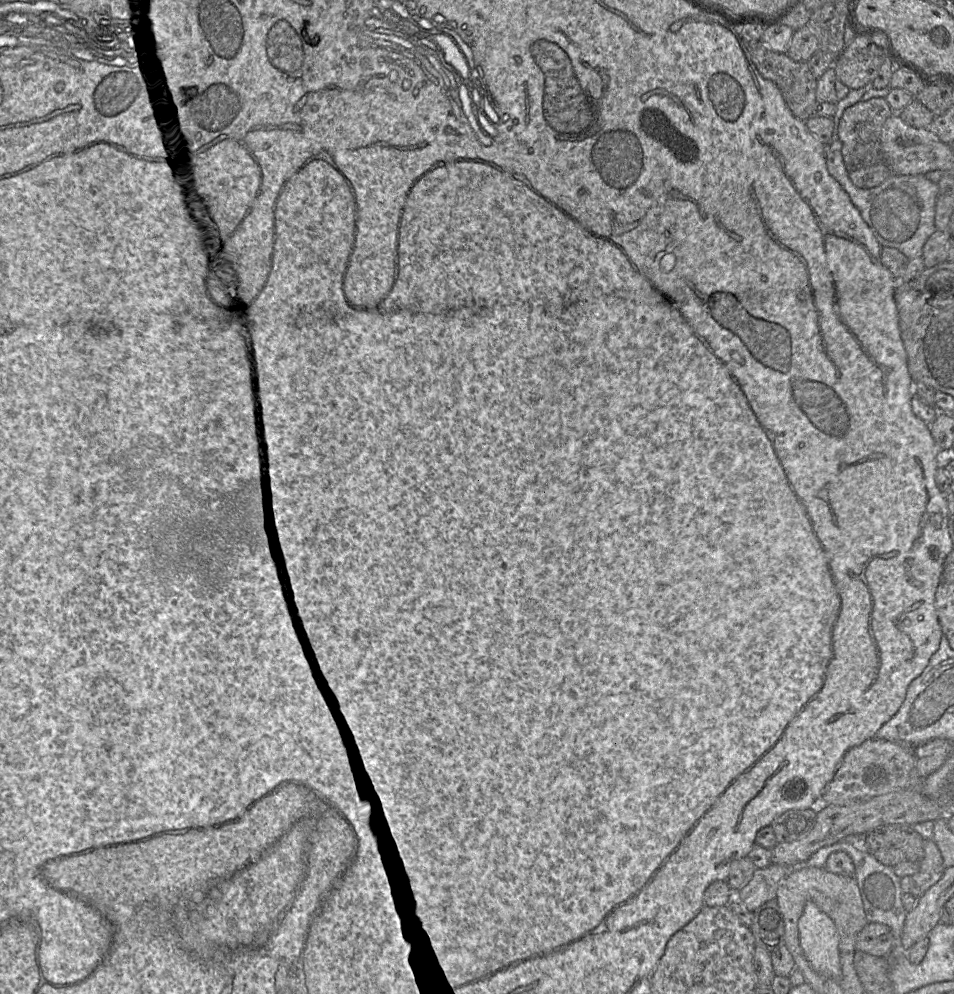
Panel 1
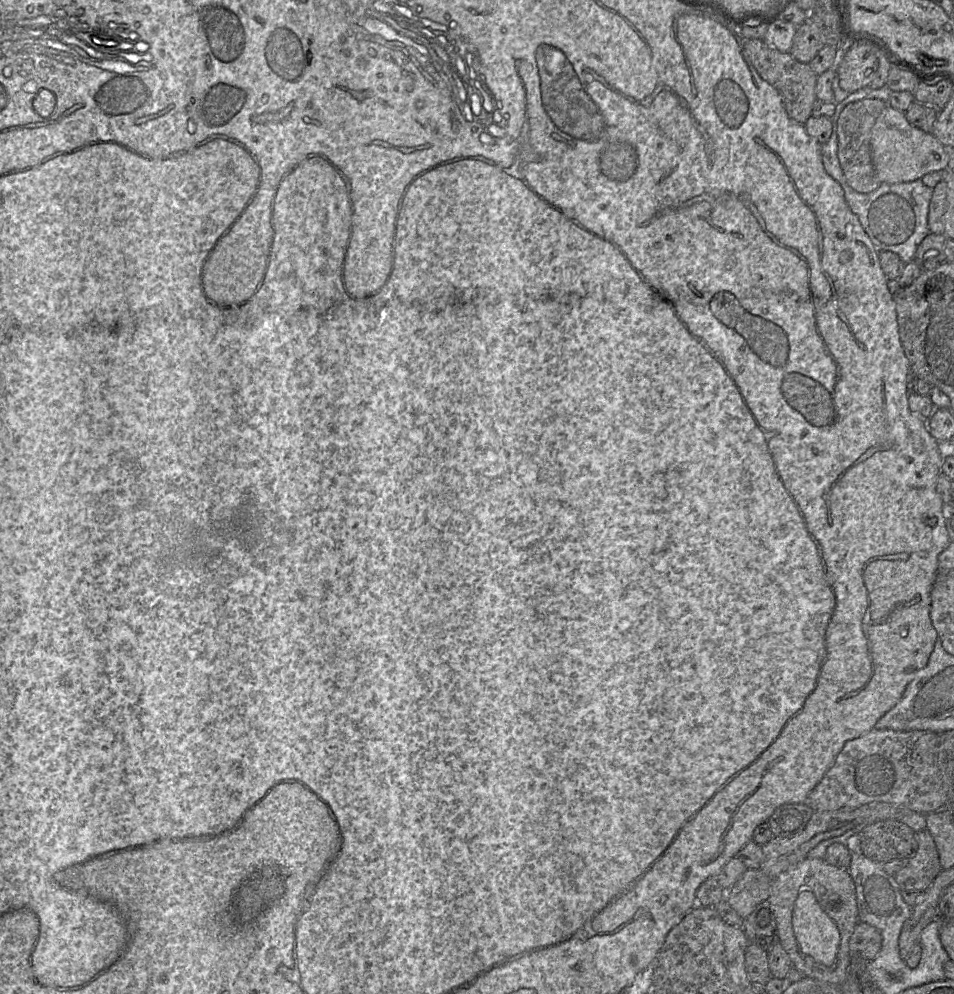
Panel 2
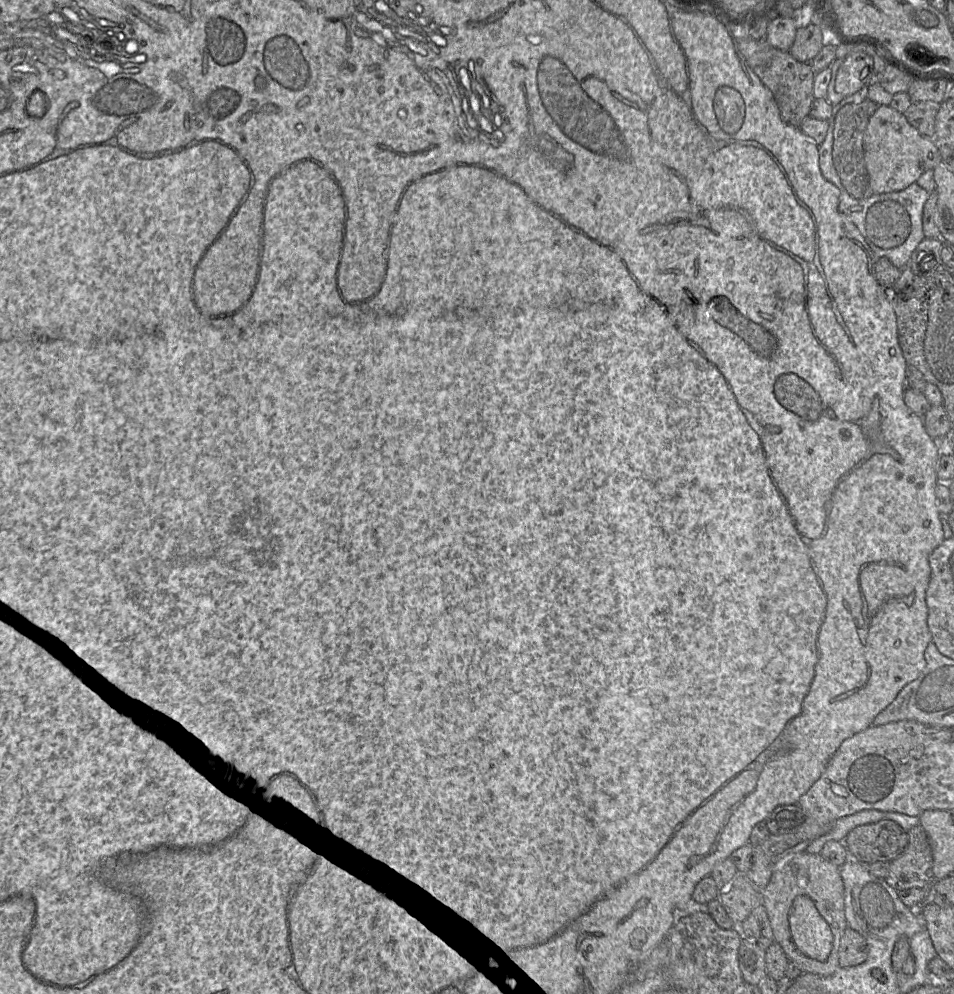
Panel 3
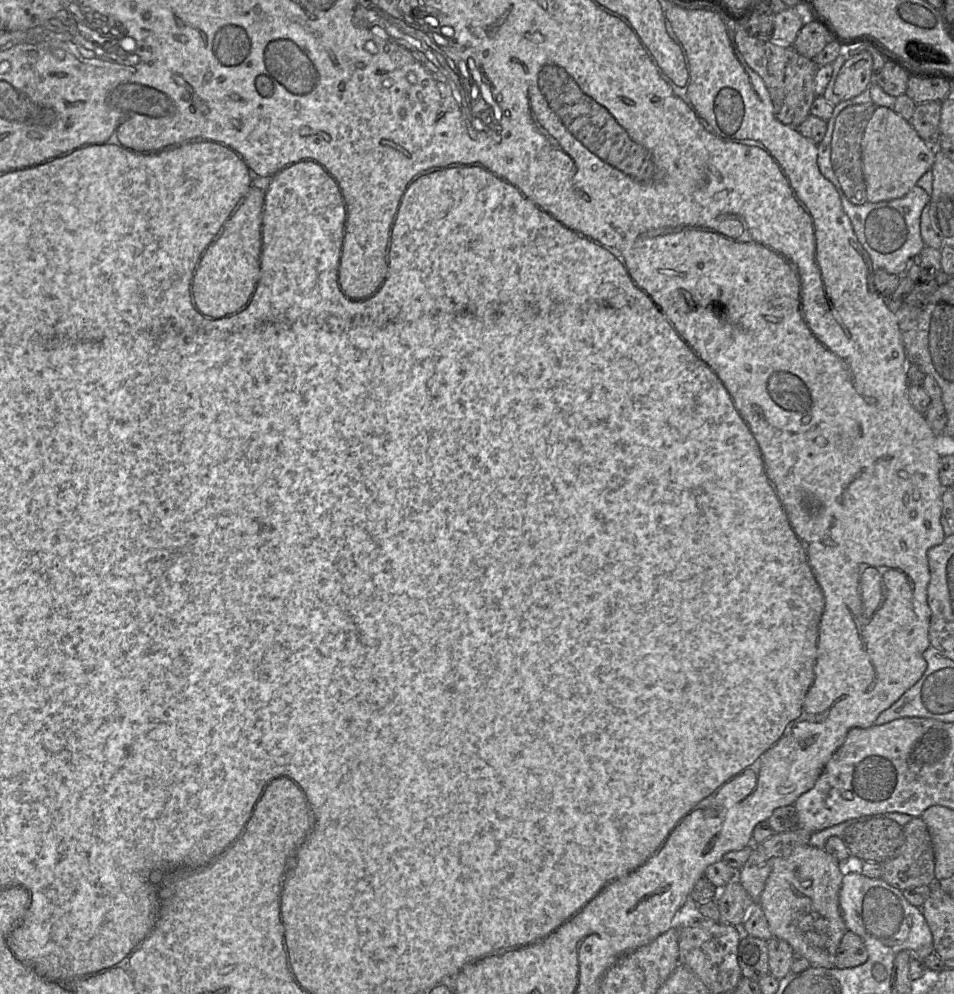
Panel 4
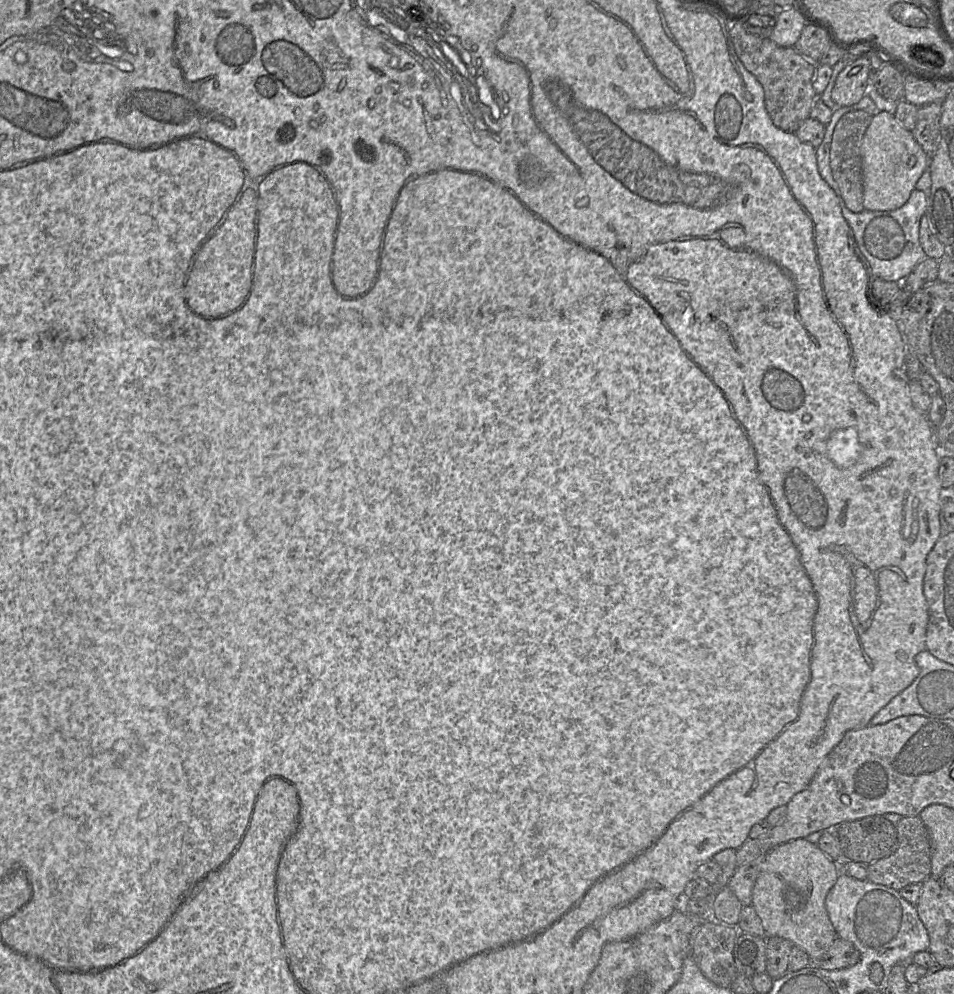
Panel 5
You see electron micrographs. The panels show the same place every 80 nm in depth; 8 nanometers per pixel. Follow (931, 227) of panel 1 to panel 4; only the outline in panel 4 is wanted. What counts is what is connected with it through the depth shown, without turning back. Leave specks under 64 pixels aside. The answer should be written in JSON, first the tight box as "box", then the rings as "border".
{"box":[817,87,930,276],"border":[[[869,87],[860,95],[841,101],[834,106],[832,116],[827,121],[827,131],[822,141],[817,144],[817,163],[821,174],[835,187],[842,208],[852,223],[853,231],[859,243],[868,253],[874,270],[883,269],[890,274],[902,276],[911,260],[925,246],[920,233],[920,219],[922,209],[929,202],[930,196],[924,189],[915,185],[901,198],[876,203],[866,201],[863,205],[854,205],[845,196],[831,165],[831,139],[838,114],[848,106],[865,103],[871,103]]]}

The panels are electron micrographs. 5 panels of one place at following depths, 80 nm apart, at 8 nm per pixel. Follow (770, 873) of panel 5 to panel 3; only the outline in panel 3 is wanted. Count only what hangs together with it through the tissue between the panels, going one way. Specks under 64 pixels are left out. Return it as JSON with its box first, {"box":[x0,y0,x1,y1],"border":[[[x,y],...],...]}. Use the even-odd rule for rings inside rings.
{"box":[761,851,848,976],"border":[[[807,851],[790,855],[780,862],[773,871],[770,881],[762,890],[761,903],[765,906],[773,930],[774,940],[784,949],[790,960],[796,962],[803,972],[820,976],[830,976],[837,971],[839,965],[839,947],[844,931],[848,927],[844,907],[844,884],[840,867],[832,864],[821,854],[811,854]],[[797,896],[809,897],[819,914],[827,922],[833,934],[833,948],[827,960],[818,961],[805,955],[797,946],[790,924],[790,911]]]}

